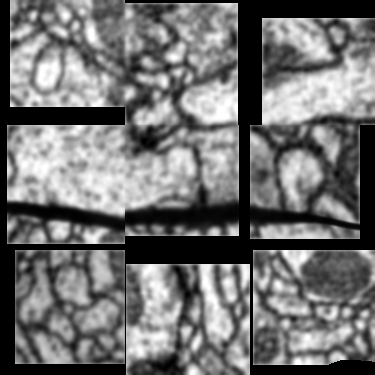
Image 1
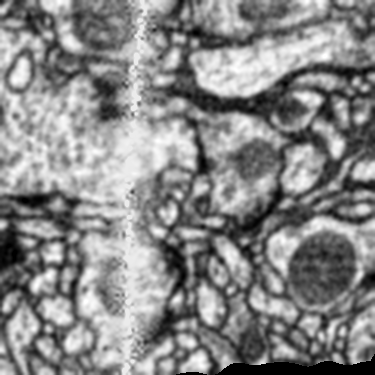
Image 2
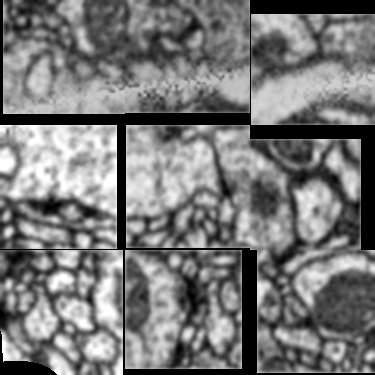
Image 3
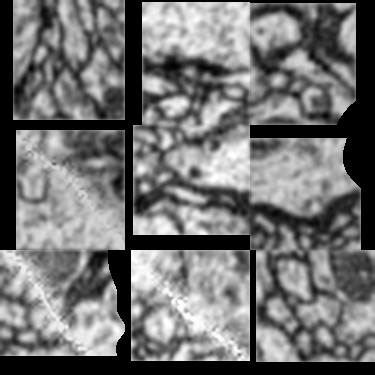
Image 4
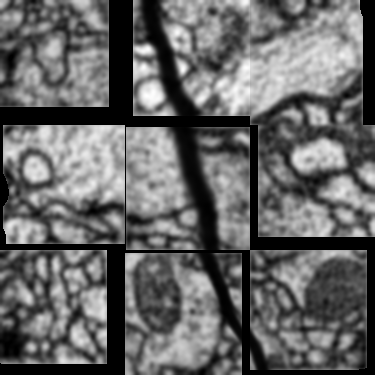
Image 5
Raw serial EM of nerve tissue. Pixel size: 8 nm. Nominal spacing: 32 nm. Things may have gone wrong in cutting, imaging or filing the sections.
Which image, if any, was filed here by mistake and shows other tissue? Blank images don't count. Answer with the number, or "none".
none

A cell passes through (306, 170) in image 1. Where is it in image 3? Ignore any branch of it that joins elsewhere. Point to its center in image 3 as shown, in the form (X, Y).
(318, 207)

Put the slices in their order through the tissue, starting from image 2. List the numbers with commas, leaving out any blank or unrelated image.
2, 3, 1, 4, 5

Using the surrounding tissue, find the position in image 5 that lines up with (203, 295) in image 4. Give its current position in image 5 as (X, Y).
(240, 224)

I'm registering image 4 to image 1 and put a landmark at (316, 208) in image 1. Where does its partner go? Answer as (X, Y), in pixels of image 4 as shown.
(290, 65)

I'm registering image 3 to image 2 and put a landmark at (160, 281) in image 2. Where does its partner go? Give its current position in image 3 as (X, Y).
(174, 314)

